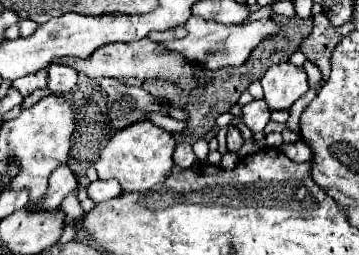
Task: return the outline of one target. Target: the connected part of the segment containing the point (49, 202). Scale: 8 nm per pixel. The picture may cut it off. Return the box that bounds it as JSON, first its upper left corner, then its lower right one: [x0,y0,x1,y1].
[40,166,76,208]

